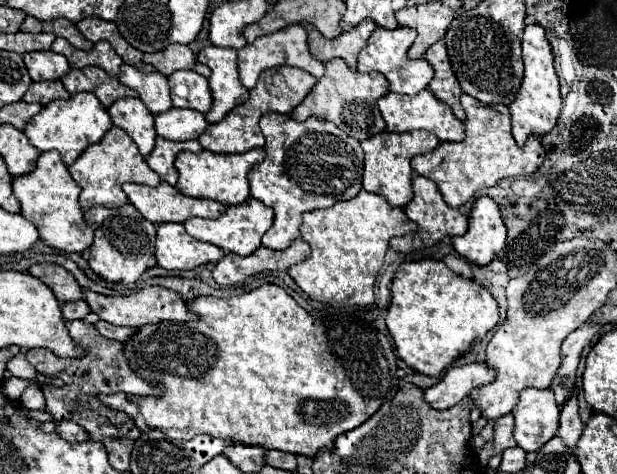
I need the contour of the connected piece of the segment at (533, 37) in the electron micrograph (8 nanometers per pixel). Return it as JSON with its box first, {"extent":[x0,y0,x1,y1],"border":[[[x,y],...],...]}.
{"extent":[510,24,562,146],"border":[[[534,24],[534,26],[524,28],[522,58],[524,58],[524,68],[526,68],[524,78],[522,78],[522,88],[516,96],[516,100],[510,104],[512,134],[520,146],[524,146],[528,136],[544,136],[544,134],[552,132],[552,128],[556,126],[560,108],[562,108],[558,76],[554,72],[554,56],[552,56],[552,48],[544,36],[542,26]]]}

